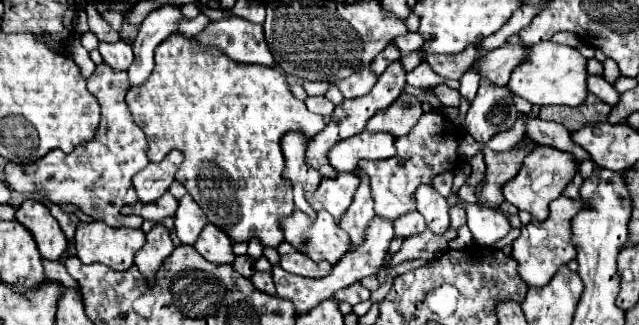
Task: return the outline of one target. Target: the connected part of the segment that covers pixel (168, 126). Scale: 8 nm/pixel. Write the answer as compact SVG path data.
M176 31L176 35L170 35L168 39L164 39L164 43L160 43L160 47L156 47L156 67L154 67L152 75L140 87L128 89L126 103L132 111L136 125L140 125L140 129L146 133L146 139L150 145L150 149L148 149L150 161L156 161L156 163L162 161L170 149L180 149L184 153L184 161L180 165L180 171L176 173L176 179L188 189L192 199L202 207L202 211L206 213L210 223L214 223L216 227L226 231L232 241L250 241L252 237L258 237L266 247L278 247L284 241L284 235L280 229L280 219L294 211L294 201L292 201L292 183L288 183L288 179L282 177L284 157L282 157L282 149L280 149L280 137L286 131L294 131L294 129L310 133L310 137L312 137L324 129L324 119L322 119L322 115L310 113L306 109L304 101L300 101L292 95L290 85L284 77L284 71L280 71L280 67L256 67L256 65L248 65L248 63L232 63L232 59L228 59L222 51L216 51L216 47L200 47L196 37L184 37L182 33Z

